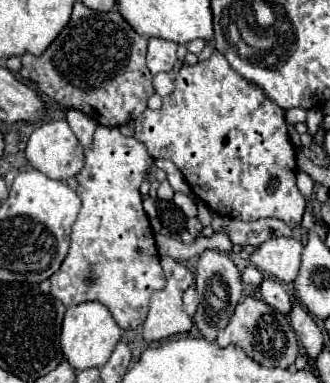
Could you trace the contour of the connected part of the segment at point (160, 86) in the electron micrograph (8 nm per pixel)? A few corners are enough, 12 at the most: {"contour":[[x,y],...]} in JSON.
{"contour":[[174,71],[154,75],[154,89],[160,97],[174,91]]}

